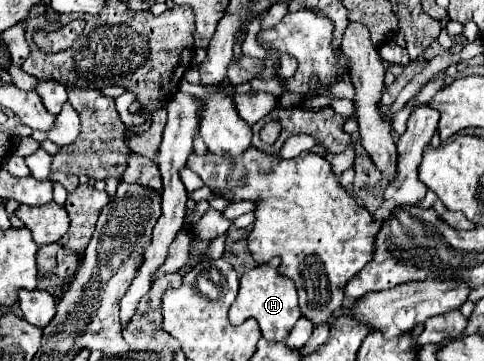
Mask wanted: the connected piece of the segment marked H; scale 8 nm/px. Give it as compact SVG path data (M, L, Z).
M273 258L271 262L245 272L241 276L239 294L229 308L229 322L231 324L241 324L249 316L253 316L259 322L259 328L261 328L261 334L265 336L265 340L271 340L271 342L285 340L289 336L291 328L295 326L295 322L301 318L295 284L287 276L279 274L279 264L281 264L281 260Z

